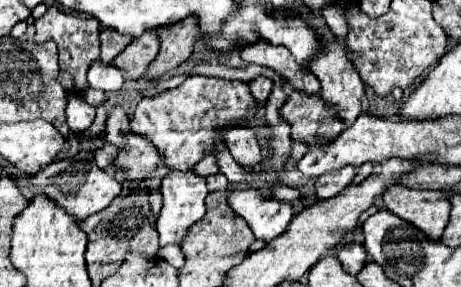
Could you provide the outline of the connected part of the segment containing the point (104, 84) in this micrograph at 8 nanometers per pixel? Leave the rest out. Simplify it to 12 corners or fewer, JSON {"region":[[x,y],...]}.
{"region":[[94,62],[88,84],[98,90],[120,90],[124,74],[112,64]]}

